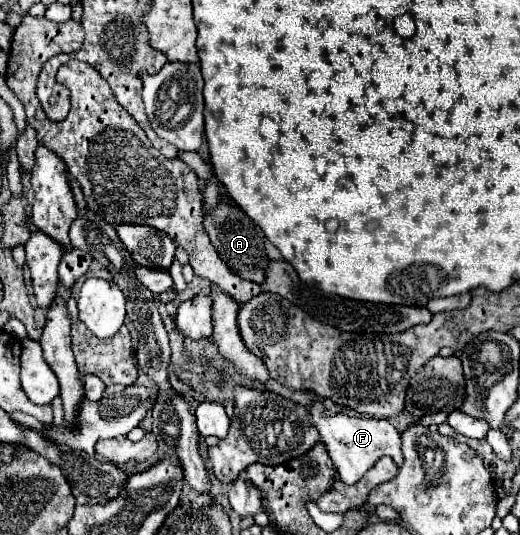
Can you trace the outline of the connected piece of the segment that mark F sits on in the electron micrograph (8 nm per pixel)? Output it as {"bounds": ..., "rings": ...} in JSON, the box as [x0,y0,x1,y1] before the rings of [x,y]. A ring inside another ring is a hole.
{"bounds":[307,400,403,484],"rings":[[[313,400],[307,408],[309,422],[319,432],[319,442],[327,448],[329,458],[333,460],[337,472],[341,474],[343,482],[355,484],[363,478],[363,474],[381,458],[391,456],[397,466],[403,464],[403,452],[401,452],[401,434],[389,424],[387,420],[377,418],[363,418],[363,416],[347,416],[347,414],[333,414],[327,416],[327,408],[321,400]]]}

